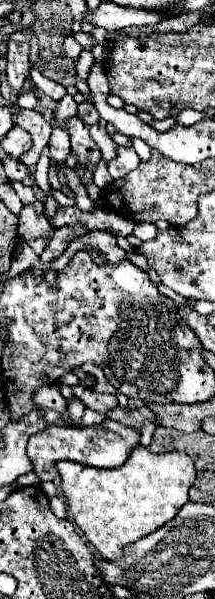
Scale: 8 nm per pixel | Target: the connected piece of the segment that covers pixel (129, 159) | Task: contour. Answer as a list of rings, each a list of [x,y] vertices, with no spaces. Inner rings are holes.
[[[117,146],[117,156],[113,160],[109,160],[109,174],[119,178],[125,176],[127,172],[131,172],[137,164],[139,164],[139,156],[133,148],[125,148],[125,146]]]

